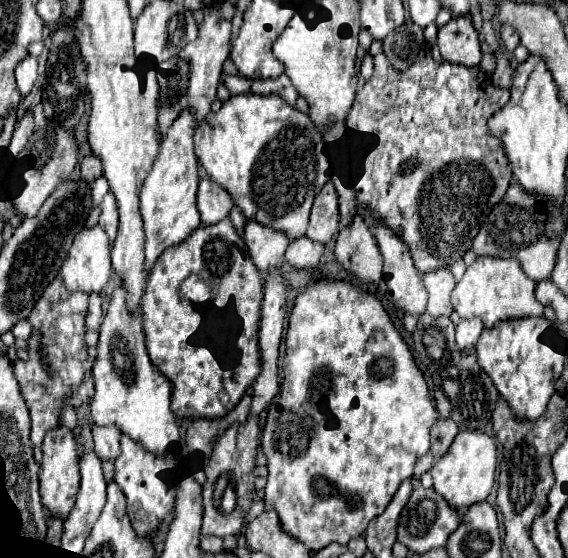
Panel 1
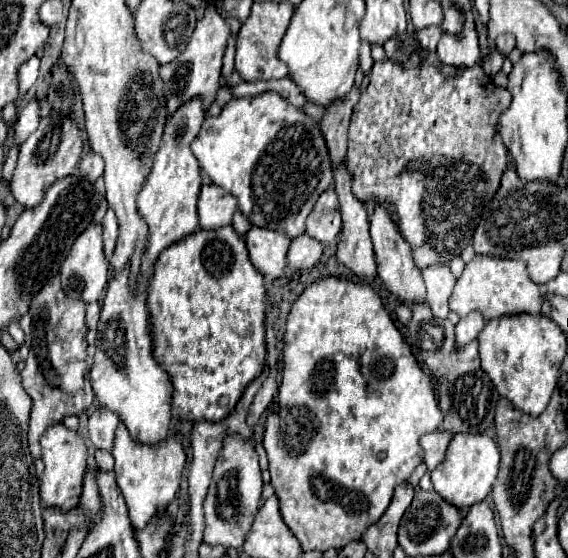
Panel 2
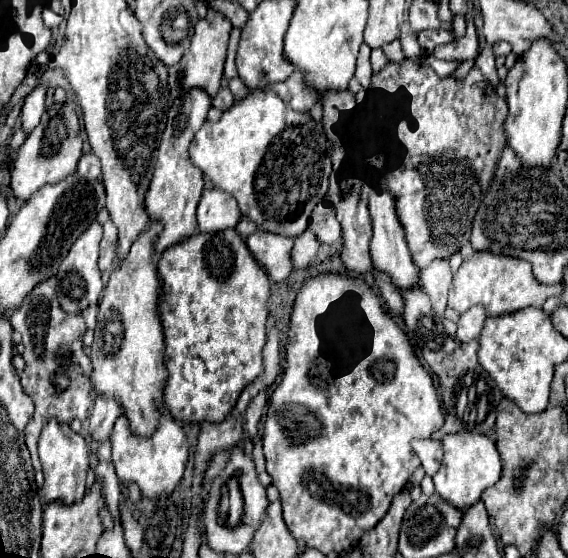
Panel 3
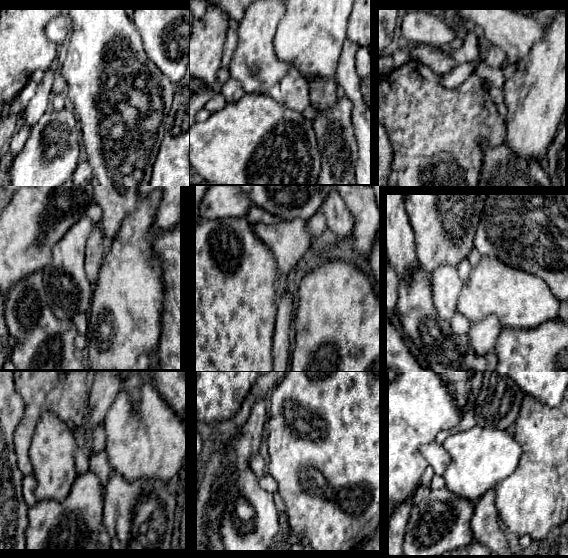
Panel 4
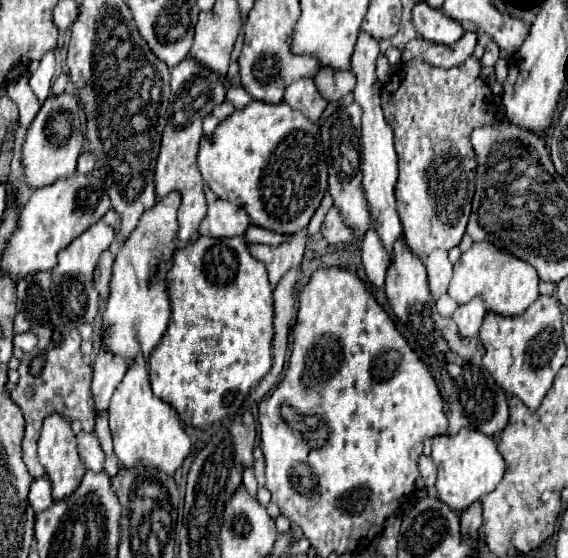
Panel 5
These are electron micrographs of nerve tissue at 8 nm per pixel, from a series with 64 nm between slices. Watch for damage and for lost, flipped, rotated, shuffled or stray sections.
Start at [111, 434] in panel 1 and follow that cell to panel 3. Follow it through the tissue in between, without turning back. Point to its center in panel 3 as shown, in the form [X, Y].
[106, 410]

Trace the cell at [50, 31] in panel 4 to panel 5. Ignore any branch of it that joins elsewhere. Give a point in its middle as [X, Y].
[65, 14]

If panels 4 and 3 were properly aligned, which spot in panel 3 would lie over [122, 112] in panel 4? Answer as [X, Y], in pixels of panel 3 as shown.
[123, 101]

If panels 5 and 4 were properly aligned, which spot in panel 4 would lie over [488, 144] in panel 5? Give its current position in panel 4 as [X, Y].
[484, 152]

